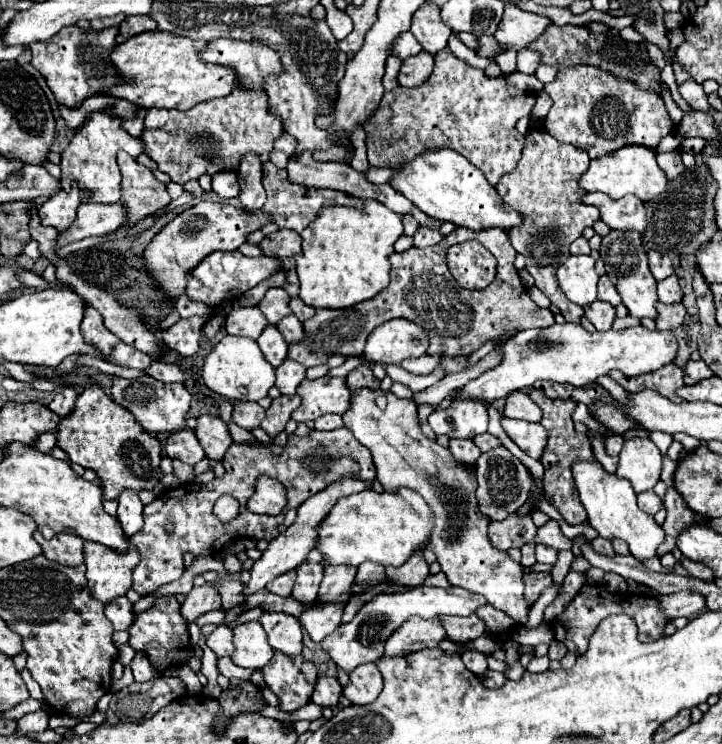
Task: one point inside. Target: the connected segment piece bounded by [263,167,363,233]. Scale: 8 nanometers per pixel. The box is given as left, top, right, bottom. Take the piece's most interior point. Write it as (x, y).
(293, 206)

